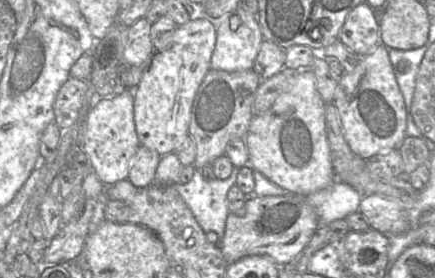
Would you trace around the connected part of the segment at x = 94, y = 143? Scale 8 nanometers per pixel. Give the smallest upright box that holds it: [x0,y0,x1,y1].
[83,90,140,186]

